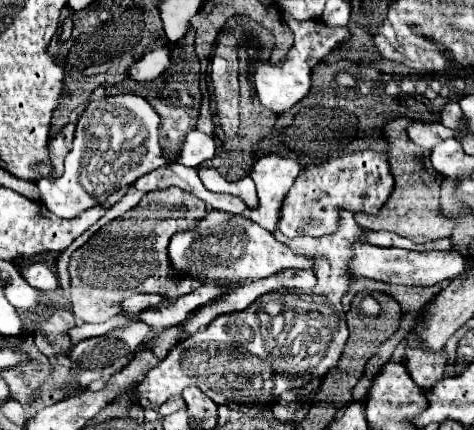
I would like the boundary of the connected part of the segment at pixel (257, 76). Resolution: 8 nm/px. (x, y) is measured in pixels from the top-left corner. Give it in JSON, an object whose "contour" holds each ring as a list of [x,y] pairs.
{"contour":[[[286,16],[286,24],[294,32],[294,44],[284,60],[280,60],[276,66],[268,66],[270,62],[258,62],[254,72],[254,86],[258,100],[268,110],[280,114],[288,108],[292,108],[300,98],[304,98],[310,90],[310,70],[336,46],[340,46],[344,40],[350,38],[348,28],[328,28],[320,20],[306,20],[298,22],[290,16]]]}

